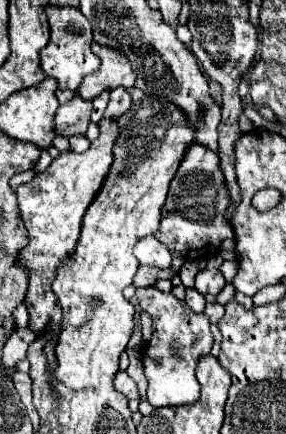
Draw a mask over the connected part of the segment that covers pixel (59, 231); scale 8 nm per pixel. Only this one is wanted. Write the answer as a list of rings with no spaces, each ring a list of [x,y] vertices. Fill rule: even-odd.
[[[100,119],[98,129],[98,139],[94,139],[84,153],[60,153],[60,157],[56,157],[44,173],[38,173],[30,183],[24,183],[16,189],[20,213],[30,233],[30,243],[26,249],[22,249],[20,263],[30,269],[26,305],[30,309],[30,329],[34,329],[34,333],[42,333],[48,327],[54,331],[58,305],[54,303],[52,281],[58,275],[58,263],[74,251],[82,217],[102,189],[102,183],[114,161],[112,147],[118,139],[116,119]]]

